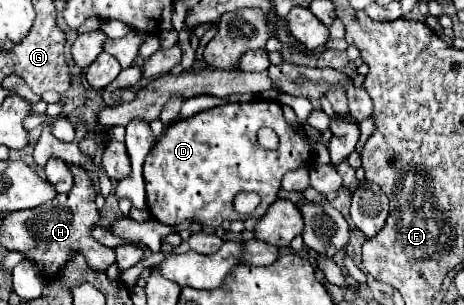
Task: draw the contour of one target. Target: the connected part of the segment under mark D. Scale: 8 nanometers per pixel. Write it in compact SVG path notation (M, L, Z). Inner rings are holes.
M252 100L202 110L192 118L170 124L146 156L144 182L148 212L154 220L170 226L196 218L210 228L220 228L224 220L260 218L276 200L282 176L310 164L310 146L300 132L294 132L286 124L280 102ZM262 126L268 126L278 134L280 146L276 150L266 150L258 144L256 132ZM240 192L256 192L262 198L256 212L240 216L234 210L232 202Z

